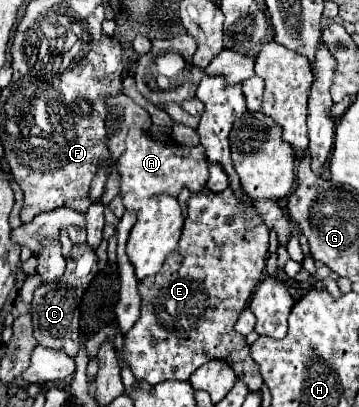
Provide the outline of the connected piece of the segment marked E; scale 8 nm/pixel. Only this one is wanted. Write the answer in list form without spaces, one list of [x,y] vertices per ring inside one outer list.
[[[204,186],[200,192],[196,192],[196,194],[192,194],[192,196],[188,198],[186,206],[188,206],[188,216],[186,216],[186,222],[184,222],[184,230],[182,230],[182,238],[180,238],[180,244],[178,244],[178,252],[174,252],[174,254],[166,260],[164,268],[162,268],[156,276],[148,276],[148,278],[144,278],[144,280],[138,284],[138,292],[140,292],[140,298],[142,298],[142,308],[140,308],[140,318],[138,318],[138,322],[136,322],[136,324],[132,326],[132,330],[126,332],[126,336],[124,336],[124,354],[126,354],[126,360],[128,360],[132,372],[134,372],[134,376],[136,376],[138,380],[146,380],[148,384],[158,384],[158,382],[164,382],[164,380],[188,380],[190,374],[192,374],[198,366],[202,366],[204,362],[208,362],[208,360],[212,360],[212,358],[222,358],[222,360],[226,360],[226,362],[234,368],[236,376],[238,376],[250,390],[260,390],[260,386],[262,386],[260,368],[258,368],[258,364],[250,358],[250,346],[248,346],[246,338],[234,330],[234,324],[236,324],[238,316],[242,314],[242,310],[246,308],[248,298],[252,296],[256,284],[264,278],[264,272],[266,272],[266,252],[268,252],[268,226],[266,226],[266,224],[258,224],[258,226],[252,226],[252,228],[248,226],[248,222],[250,222],[250,220],[256,220],[260,214],[258,214],[258,210],[256,210],[252,204],[246,204],[246,202],[238,200],[236,194],[234,194],[234,190],[232,190],[232,186],[228,186],[228,188],[222,190],[222,192],[212,192],[208,186]]]

